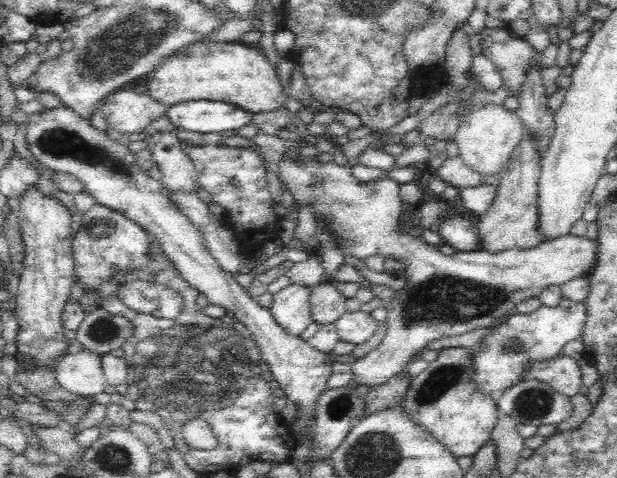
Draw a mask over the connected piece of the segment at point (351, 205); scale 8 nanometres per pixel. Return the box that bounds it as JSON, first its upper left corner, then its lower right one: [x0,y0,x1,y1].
[277,145,597,388]

